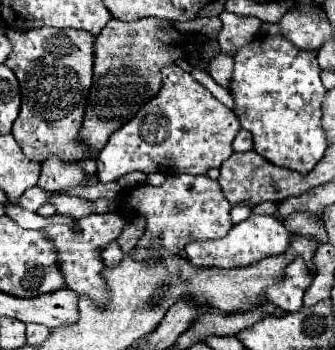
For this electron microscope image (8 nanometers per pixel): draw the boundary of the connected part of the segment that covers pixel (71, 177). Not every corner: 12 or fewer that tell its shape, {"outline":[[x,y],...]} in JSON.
{"outline":[[49,156],[41,164],[41,188],[69,190],[91,176],[83,160],[59,162]]}

